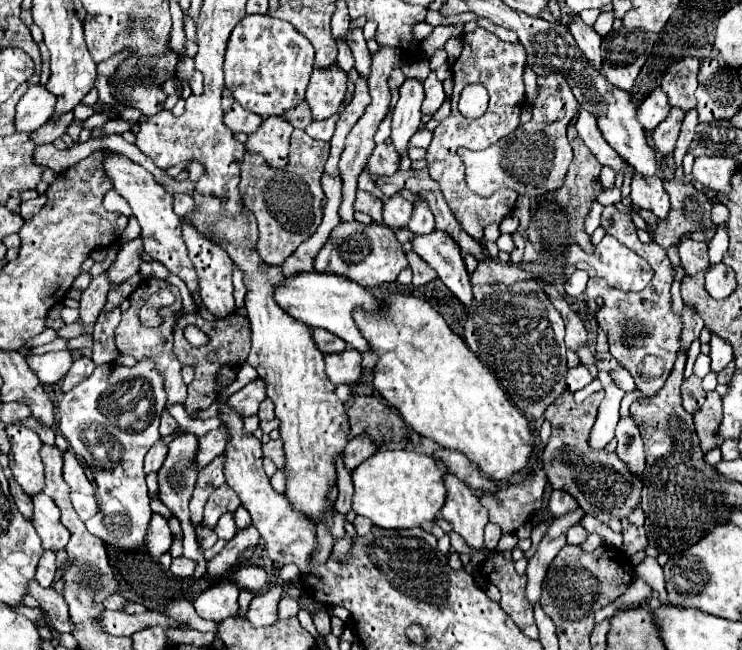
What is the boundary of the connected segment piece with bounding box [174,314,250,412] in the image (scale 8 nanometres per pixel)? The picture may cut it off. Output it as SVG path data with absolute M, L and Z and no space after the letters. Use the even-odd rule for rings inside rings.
M184 314L176 328L174 328L174 354L178 356L178 360L184 366L192 366L194 368L194 380L192 384L188 384L188 398L184 402L186 412L192 410L202 410L208 408L214 400L216 400L216 388L218 388L218 376L220 370L226 366L238 366L240 362L244 362L248 358L250 352L250 330L248 330L248 322L244 320L244 316L228 316L226 320L216 320L216 322L206 322L200 314ZM188 324L194 324L198 328L202 328L208 336L210 342L202 348L194 348L188 344L188 340L184 338L184 328Z

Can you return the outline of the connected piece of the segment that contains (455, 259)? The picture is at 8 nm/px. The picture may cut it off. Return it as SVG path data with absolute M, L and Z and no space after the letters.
M434 230L426 236L416 236L412 244L414 252L438 272L440 280L454 292L454 296L466 306L470 306L472 302L470 276L466 272L462 252L454 238L444 230Z

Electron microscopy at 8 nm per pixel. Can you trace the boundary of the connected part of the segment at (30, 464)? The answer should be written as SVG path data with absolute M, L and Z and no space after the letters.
M22 424L6 426L10 448L10 470L28 496L44 490L44 466L40 462L42 440L38 432Z

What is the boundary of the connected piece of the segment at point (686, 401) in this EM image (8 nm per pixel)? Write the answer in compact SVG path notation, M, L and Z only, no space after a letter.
M690 376L688 380L684 380L684 384L682 384L682 404L690 414L696 408L700 408L700 404L704 404L704 398L706 398L706 392L704 392L702 380L698 376Z

